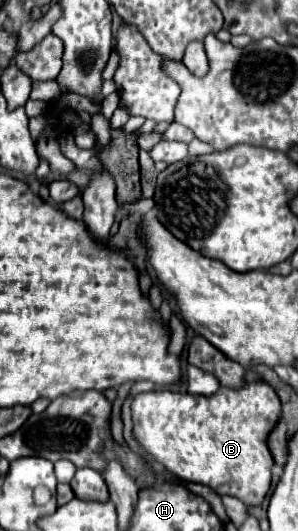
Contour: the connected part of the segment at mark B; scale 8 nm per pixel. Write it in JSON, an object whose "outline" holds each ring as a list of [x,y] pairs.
{"outline":[[[251,381],[239,389],[219,387],[213,395],[191,395],[173,393],[167,389],[139,393],[131,403],[133,435],[143,449],[161,463],[169,473],[183,481],[193,481],[211,487],[219,495],[231,495],[241,499],[245,505],[261,505],[271,485],[273,457],[267,449],[267,435],[275,427],[281,413],[277,393],[265,381]]]}

